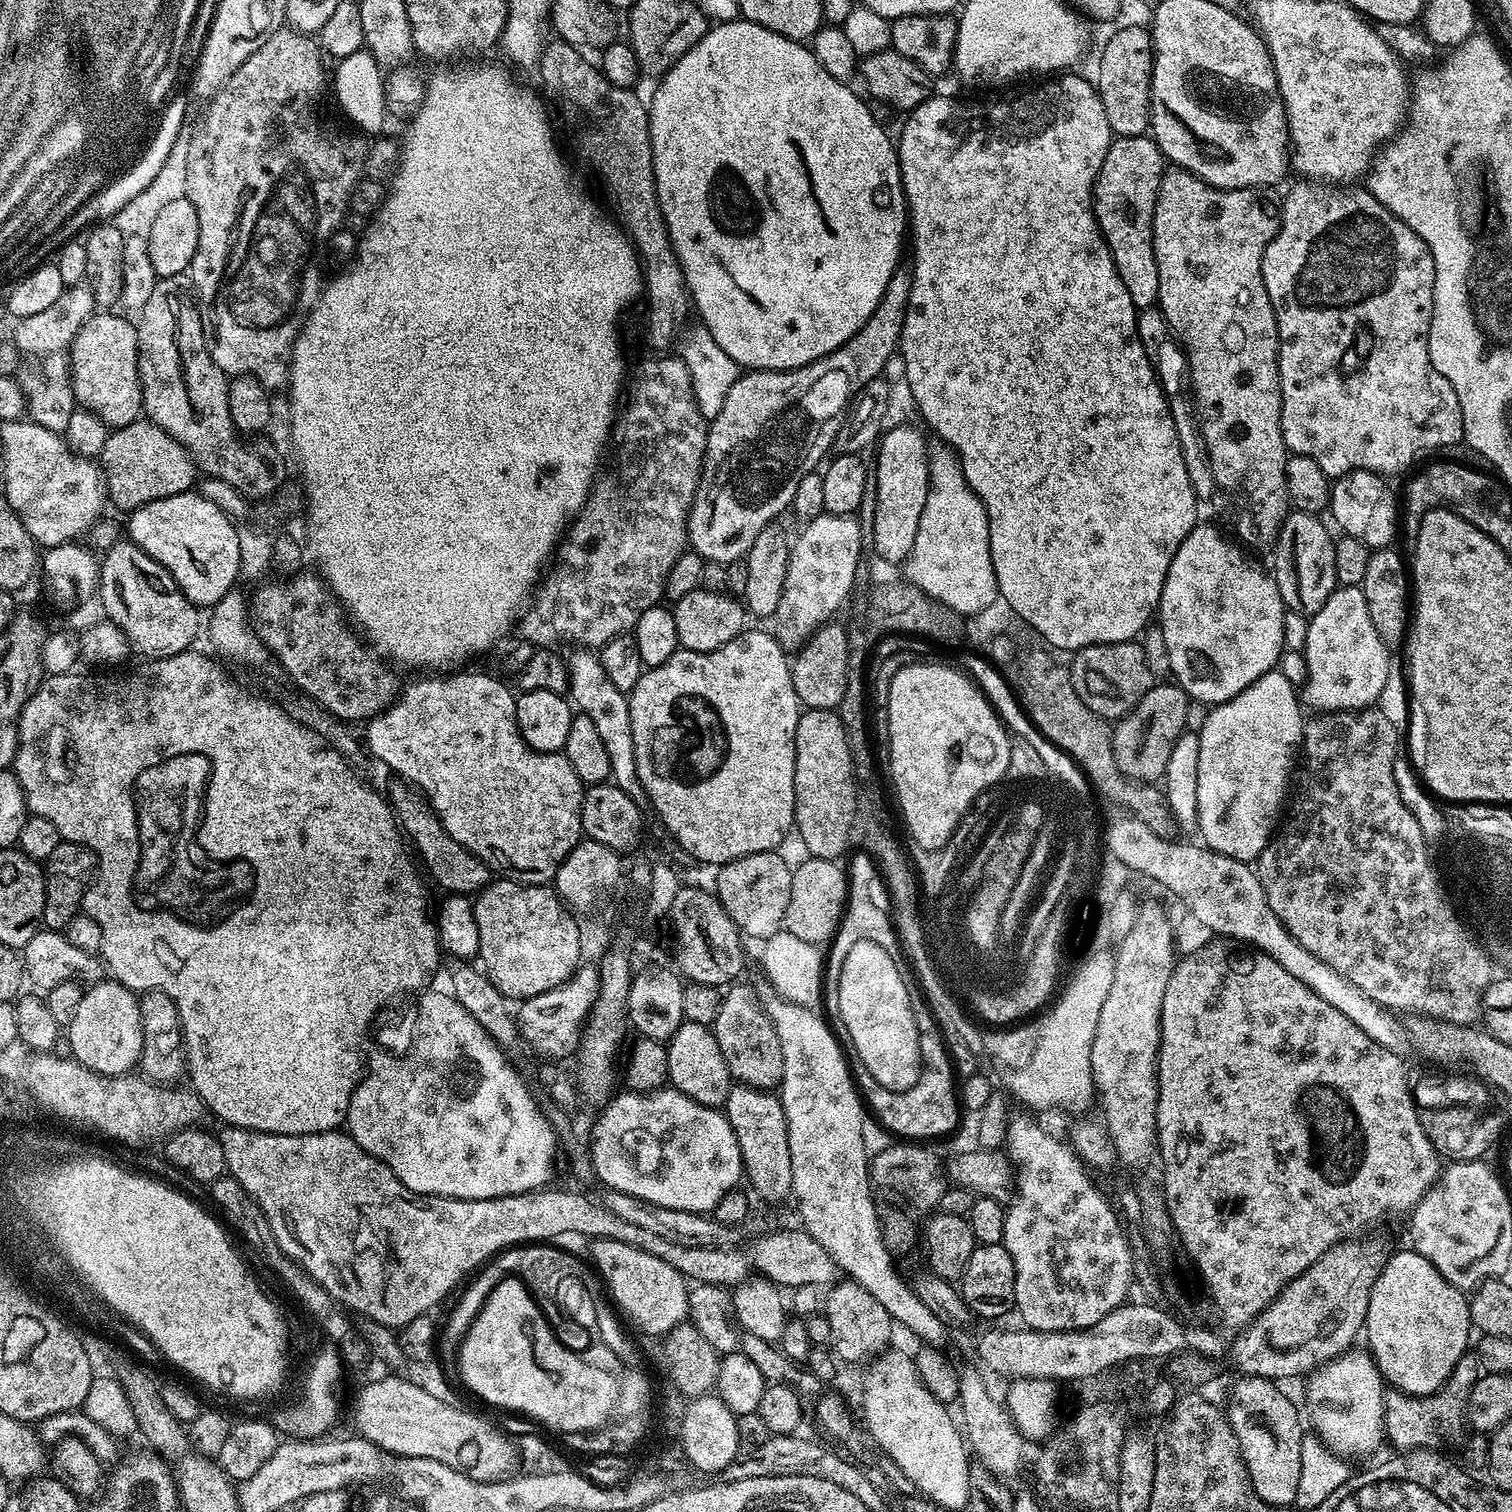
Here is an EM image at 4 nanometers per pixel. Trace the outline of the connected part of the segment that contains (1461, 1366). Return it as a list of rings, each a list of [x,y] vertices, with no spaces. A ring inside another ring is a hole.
[[[1475,1355],[1458,1358],[1450,1378],[1437,1392],[1425,1396],[1408,1396],[1389,1387],[1384,1394],[1384,1434],[1387,1443],[1400,1452],[1412,1452],[1416,1448],[1447,1449],[1447,1444],[1459,1441],[1466,1432],[1466,1413],[1470,1390],[1480,1380],[1482,1369]],[[1461,1435],[1461,1436],[1460,1436]],[[1460,1436],[1460,1437],[1459,1437]]]

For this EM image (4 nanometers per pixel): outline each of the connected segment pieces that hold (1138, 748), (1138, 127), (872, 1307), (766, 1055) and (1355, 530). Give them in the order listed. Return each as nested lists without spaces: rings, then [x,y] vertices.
[[[1157,683],[1137,702],[1132,717],[1121,724],[1116,736],[1116,753],[1120,767],[1130,780],[1152,786],[1165,779],[1167,763],[1177,738],[1186,730],[1186,710],[1190,697],[1179,684]]]
[[[1128,26],[1103,41],[1098,91],[1113,137],[1142,136],[1152,123],[1152,34],[1147,27]]]
[[[844,1278],[841,1281],[841,1284],[833,1283],[827,1289],[828,1301],[822,1308],[822,1314],[830,1322],[835,1351],[844,1352],[843,1359],[847,1363],[858,1364],[889,1347],[888,1339],[892,1336],[894,1321],[890,1314],[886,1314],[882,1302],[877,1302],[870,1293],[862,1290],[862,1286],[858,1286],[855,1280]]]
[[[733,983],[723,993],[714,1025],[716,1041],[722,1050],[722,1058],[726,1058],[733,1081],[747,1084],[750,1088],[776,1090],[784,1077],[782,1046],[778,1046],[778,1034],[756,997],[755,987],[744,983]]]
[[[1347,472],[1331,485],[1330,513],[1343,535],[1358,538],[1373,550],[1393,543],[1396,532],[1398,536],[1398,496],[1388,484],[1391,483],[1378,472]]]

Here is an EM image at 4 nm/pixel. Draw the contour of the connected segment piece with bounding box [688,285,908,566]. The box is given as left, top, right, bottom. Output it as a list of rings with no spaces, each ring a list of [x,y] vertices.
[[[887,285],[880,305],[874,314],[870,314],[866,326],[862,326],[854,338],[838,346],[838,350],[801,368],[788,368],[785,372],[748,370],[734,382],[722,410],[709,423],[704,472],[712,472],[712,477],[701,479],[698,499],[692,504],[692,513],[688,516],[691,551],[698,553],[704,561],[726,566],[735,560],[745,559],[758,533],[767,524],[773,523],[779,512],[789,511],[798,482],[821,467],[854,398],[859,397],[870,381],[881,375],[880,371],[887,366],[888,359],[897,355],[908,300],[892,298],[892,292],[898,290]]]

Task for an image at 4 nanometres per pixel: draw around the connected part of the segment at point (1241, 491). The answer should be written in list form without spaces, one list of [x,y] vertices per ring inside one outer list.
[[[1169,167],[1158,186],[1158,198],[1154,206],[1152,219],[1152,245],[1154,258],[1158,262],[1158,307],[1166,318],[1168,327],[1172,329],[1179,345],[1184,350],[1186,361],[1186,380],[1192,383],[1194,412],[1198,417],[1200,436],[1204,440],[1204,448],[1208,455],[1210,470],[1213,472],[1217,489],[1232,503],[1232,512],[1236,515],[1236,532],[1245,540],[1243,543],[1249,549],[1264,548],[1275,545],[1280,537],[1280,527],[1290,511],[1288,487],[1286,486],[1286,466],[1290,455],[1282,438],[1280,425],[1280,335],[1276,325],[1276,315],[1270,302],[1270,294],[1266,294],[1266,282],[1262,278],[1262,254],[1266,246],[1276,236],[1280,229],[1281,217],[1278,208],[1264,197],[1263,191],[1255,188],[1216,188],[1205,180],[1194,175],[1186,168]]]

